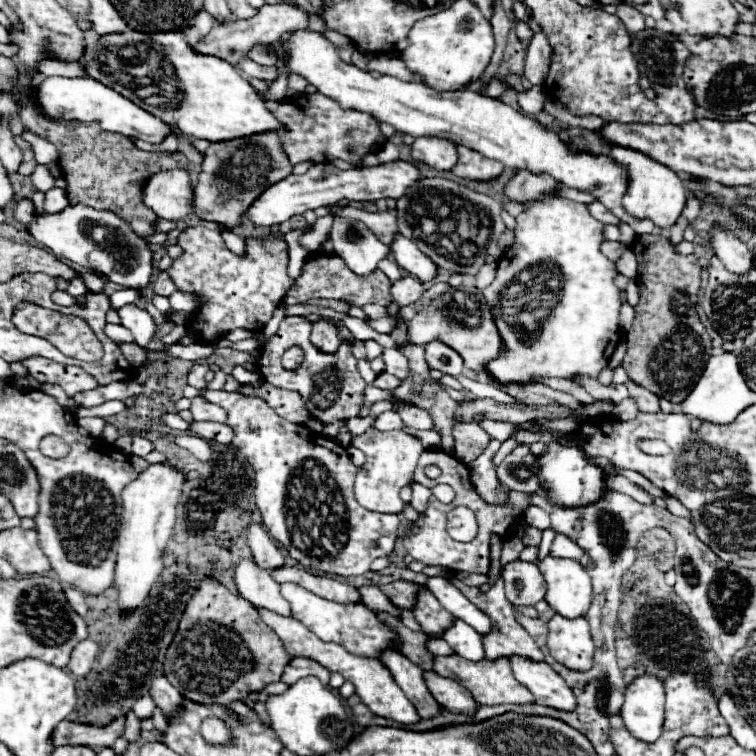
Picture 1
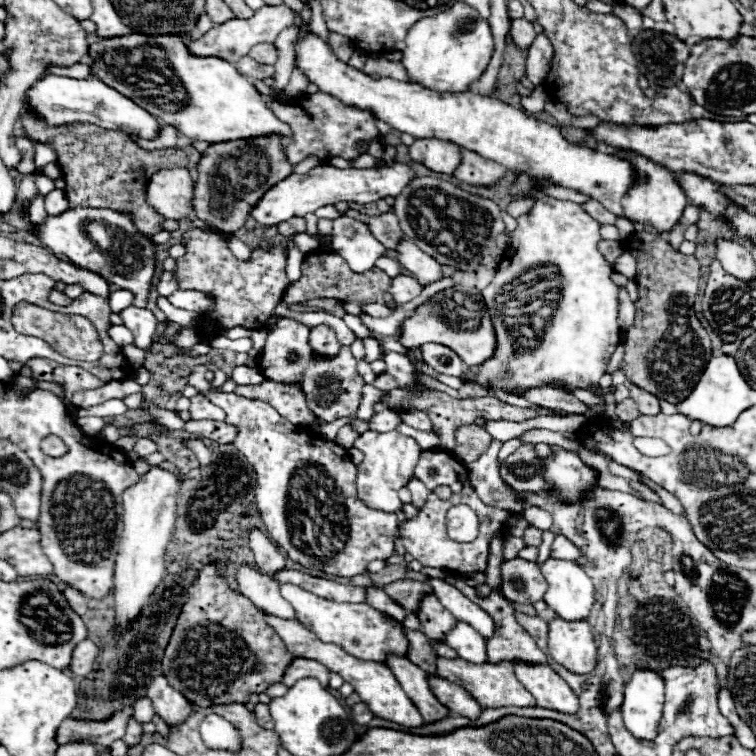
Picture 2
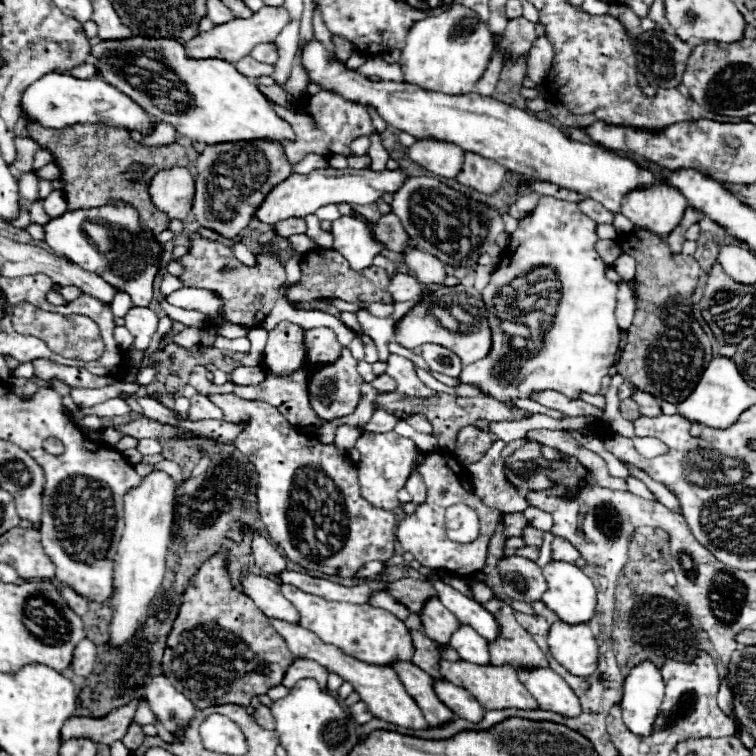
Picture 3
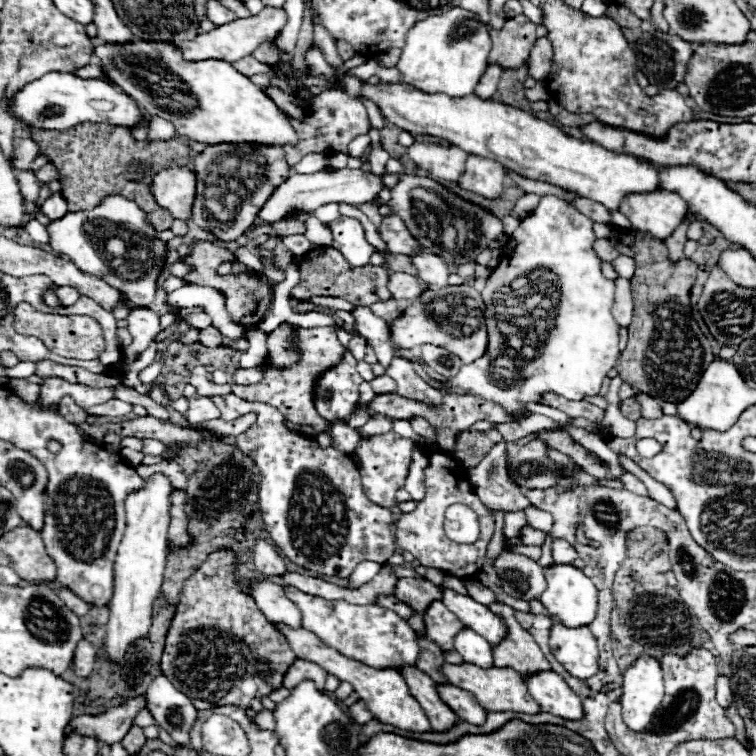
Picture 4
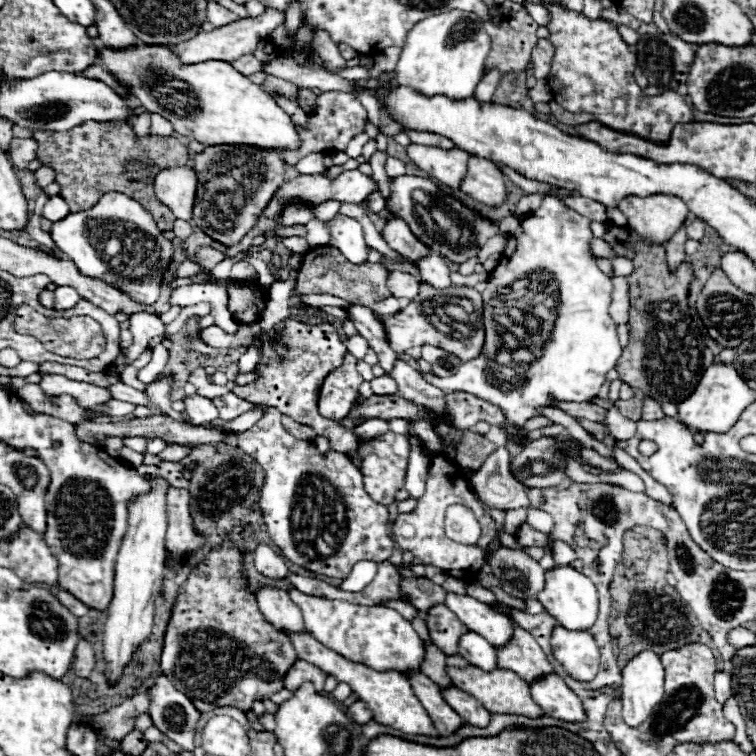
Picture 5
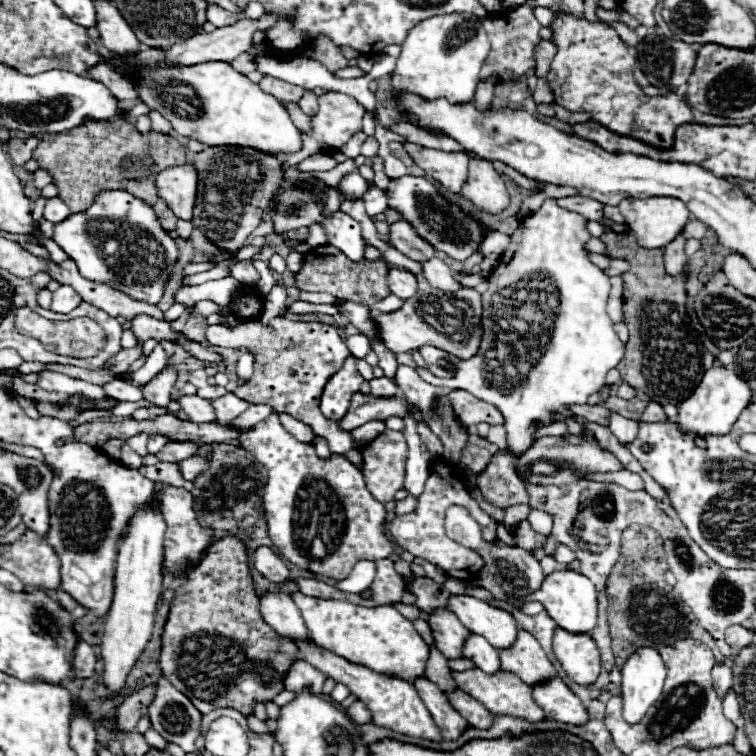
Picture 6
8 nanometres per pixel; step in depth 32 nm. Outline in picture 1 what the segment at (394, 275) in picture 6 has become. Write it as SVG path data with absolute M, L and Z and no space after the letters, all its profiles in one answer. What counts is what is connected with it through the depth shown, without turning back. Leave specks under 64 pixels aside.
M410 276L396 280L390 288L390 294L400 308L416 302L422 296L422 292L424 292L424 284L418 282L416 278L410 278Z

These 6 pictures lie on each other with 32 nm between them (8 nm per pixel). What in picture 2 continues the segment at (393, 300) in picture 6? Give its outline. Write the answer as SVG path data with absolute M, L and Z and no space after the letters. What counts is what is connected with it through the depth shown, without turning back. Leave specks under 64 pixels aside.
M378 303L366 304L362 306L362 311L376 318L385 318L392 313L392 309L390 309L388 306Z

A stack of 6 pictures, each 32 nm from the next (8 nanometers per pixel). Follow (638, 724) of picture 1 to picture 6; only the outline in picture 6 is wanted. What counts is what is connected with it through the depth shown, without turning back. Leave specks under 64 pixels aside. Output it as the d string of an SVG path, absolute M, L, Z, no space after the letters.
M638 648L622 666L622 700L624 720L636 724L648 712L648 708L660 698L666 664L656 648Z

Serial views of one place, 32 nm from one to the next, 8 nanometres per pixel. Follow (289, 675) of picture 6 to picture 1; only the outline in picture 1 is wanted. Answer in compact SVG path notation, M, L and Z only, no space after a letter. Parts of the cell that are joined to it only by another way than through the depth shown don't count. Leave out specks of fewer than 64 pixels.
M292 658L282 674L282 682L290 686L306 676L316 676L322 684L328 684L328 680L330 680L330 672L322 664L308 660L308 658Z

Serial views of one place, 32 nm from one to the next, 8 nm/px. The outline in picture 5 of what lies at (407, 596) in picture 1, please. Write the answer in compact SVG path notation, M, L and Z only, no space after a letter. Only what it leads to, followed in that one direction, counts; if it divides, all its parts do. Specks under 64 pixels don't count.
M404 578L400 590L402 598L408 596L418 612L428 612L434 604L444 604L446 600L446 590L428 578Z

